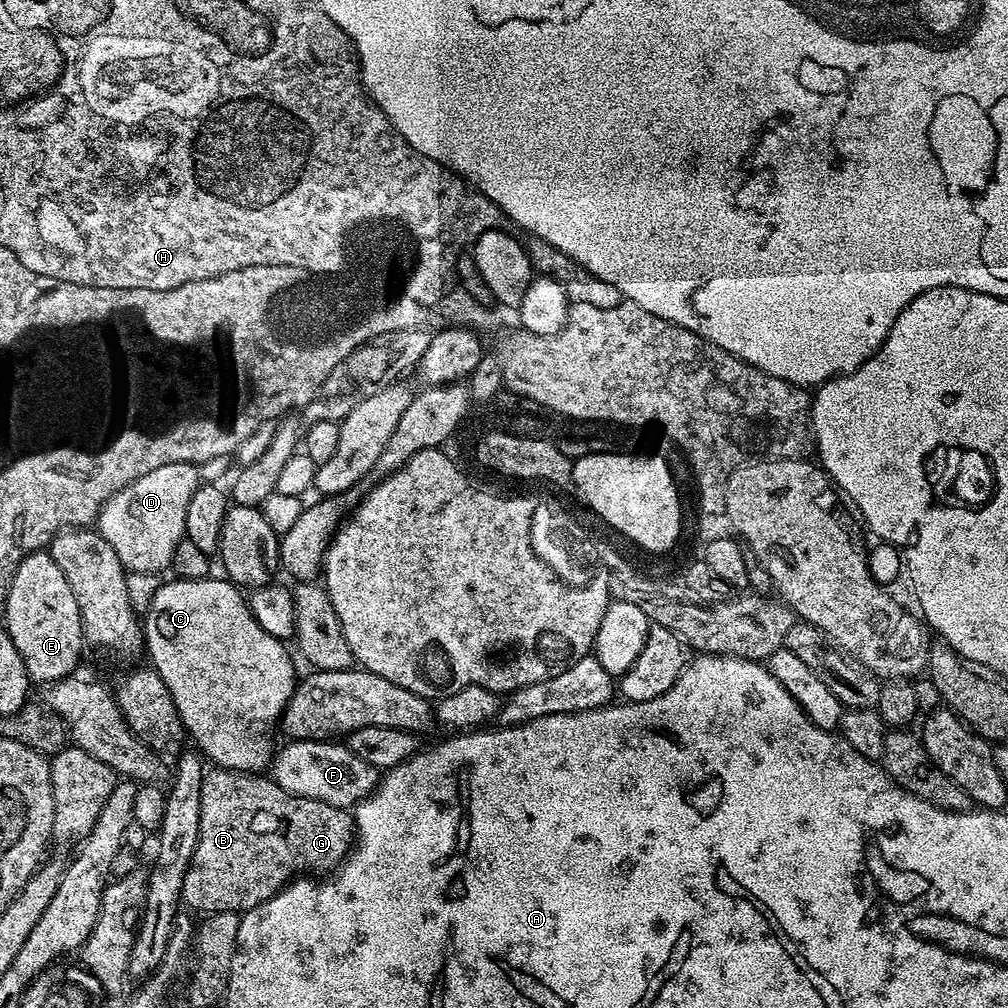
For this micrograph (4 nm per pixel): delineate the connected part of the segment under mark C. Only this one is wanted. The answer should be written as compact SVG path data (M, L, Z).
M172 578L169 579L169 584L168 581L161 583L142 620L146 656L148 652L149 658L152 659L149 660L151 667L156 669L156 672L162 678L162 682L170 690L170 694L174 698L174 706L178 710L178 714L184 723L185 733L187 733L189 737L193 736L193 738L196 739L197 745L195 744L195 747L199 749L209 761L212 759L213 762L211 763L213 765L238 772L256 774L264 770L264 767L267 769L270 761L273 759L272 728L274 732L280 717L284 715L284 708L290 702L292 691L296 689L298 675L296 676L296 668L292 665L292 660L288 657L287 650L284 649L287 648L285 641L274 638L258 624L252 616L252 611L248 605L245 593L241 591L237 585L233 584L232 581L227 578L219 579L220 580L215 580L215 578L209 578L207 580L182 580Z

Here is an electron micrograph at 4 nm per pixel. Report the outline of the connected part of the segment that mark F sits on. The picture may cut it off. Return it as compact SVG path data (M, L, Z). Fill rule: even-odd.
M317 738L314 740L289 741L285 745L281 751L280 749L277 751L273 759L272 771L274 770L274 772L272 772L272 778L288 793L317 799L326 802L328 805L348 810L368 796L378 783L378 770L358 758L345 743Z

